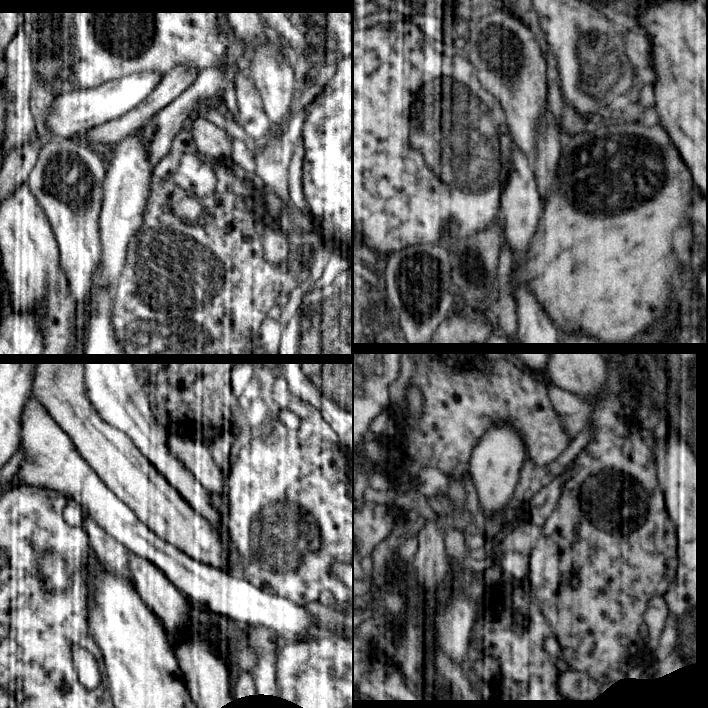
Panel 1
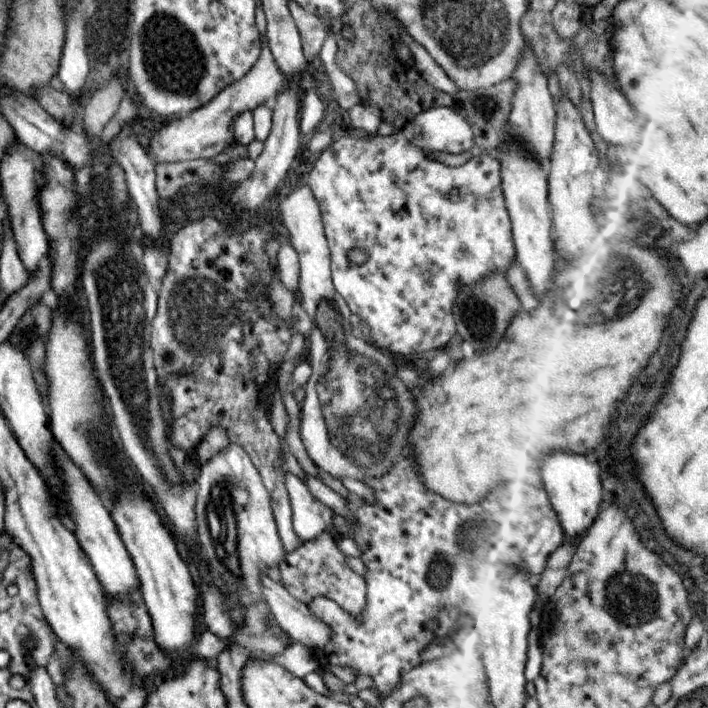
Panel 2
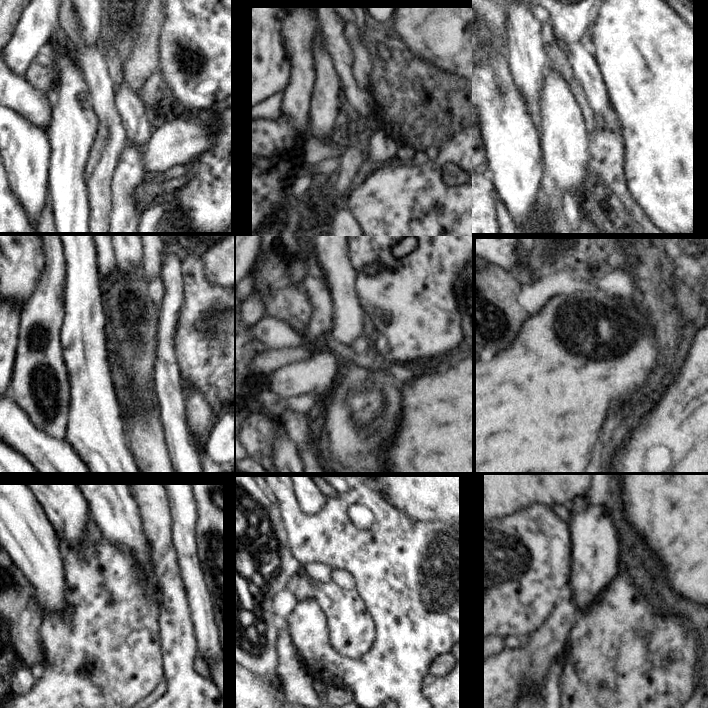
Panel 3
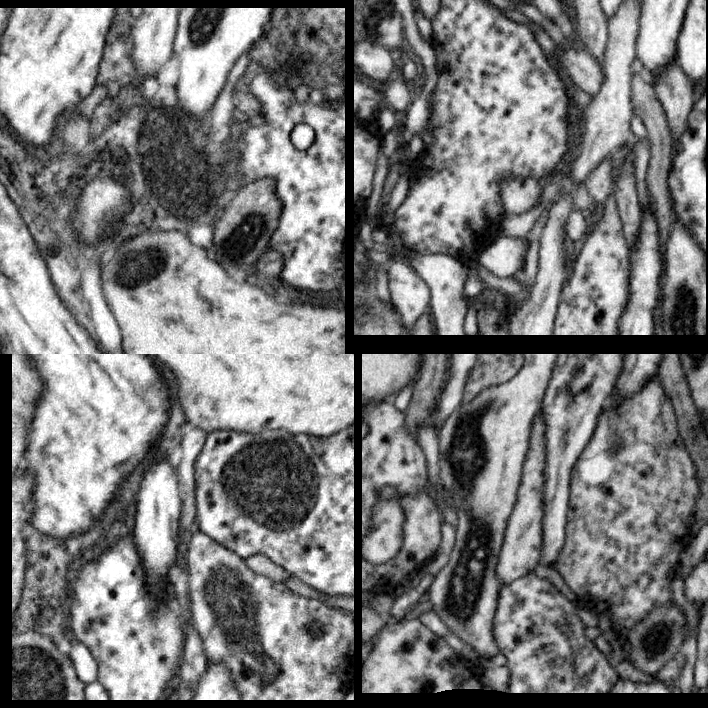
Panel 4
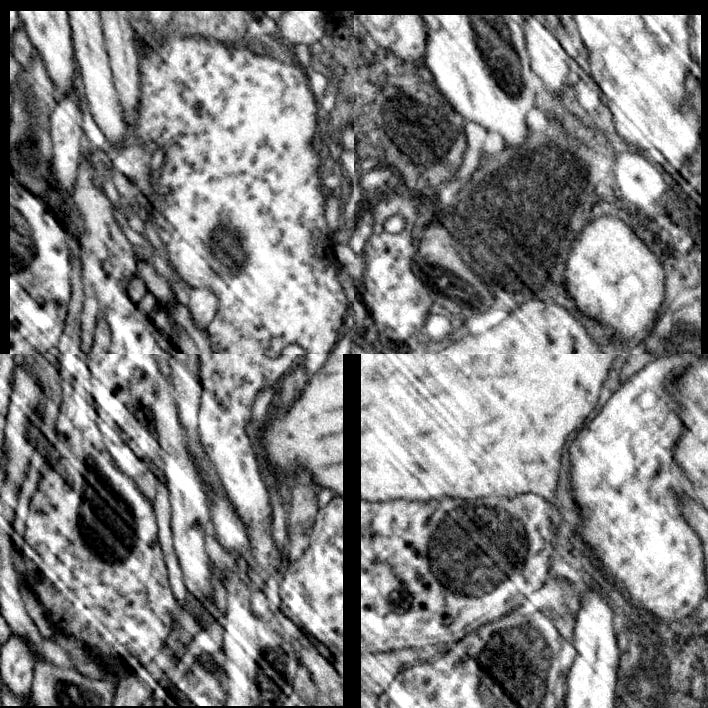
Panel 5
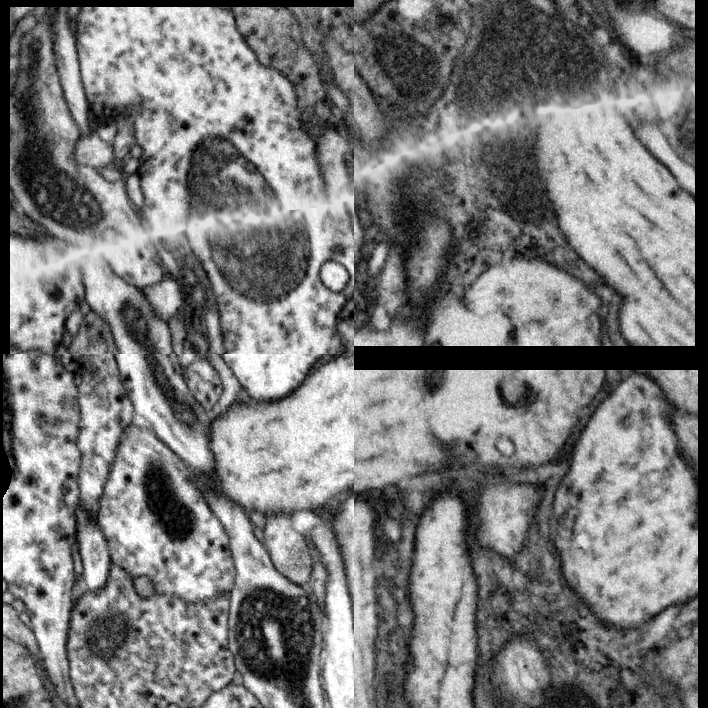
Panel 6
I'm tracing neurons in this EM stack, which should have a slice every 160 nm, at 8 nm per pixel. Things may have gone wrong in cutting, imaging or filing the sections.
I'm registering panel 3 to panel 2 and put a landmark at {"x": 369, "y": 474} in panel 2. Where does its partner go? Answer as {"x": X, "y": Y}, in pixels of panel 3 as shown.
{"x": 363, "y": 488}

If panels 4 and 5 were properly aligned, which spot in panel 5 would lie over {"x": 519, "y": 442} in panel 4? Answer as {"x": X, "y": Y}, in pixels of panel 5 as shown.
{"x": 205, "y": 513}

